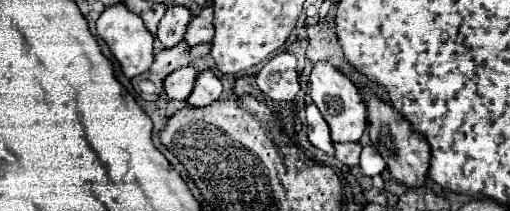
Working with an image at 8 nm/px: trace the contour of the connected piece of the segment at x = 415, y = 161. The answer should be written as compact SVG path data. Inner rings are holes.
M367 94L365 100L367 100L367 110L369 110L369 122L371 122L369 136L371 136L371 142L377 148L377 152L387 162L389 174L397 182L403 182L409 188L411 188L411 184L413 184L413 188L423 188L427 170L429 170L429 156L431 156L427 142L423 140L421 134L413 132L409 122L405 122L405 118L399 116L397 110L391 108L391 104L383 104L381 100L377 100L371 94Z

